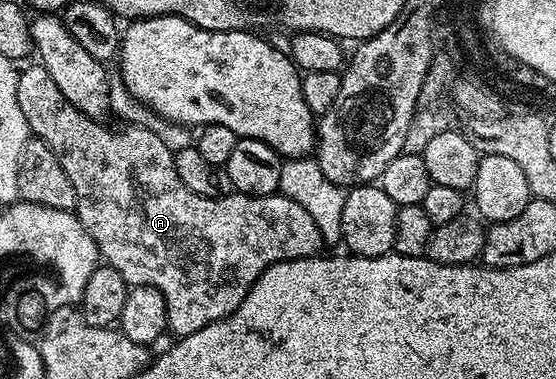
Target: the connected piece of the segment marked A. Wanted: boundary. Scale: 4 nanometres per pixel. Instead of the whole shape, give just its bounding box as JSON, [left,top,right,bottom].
[16,65,322,337]

